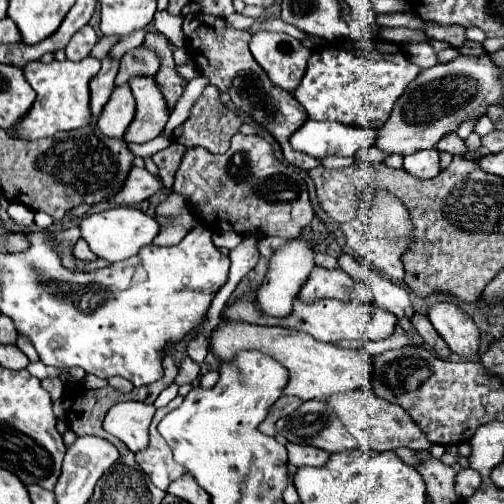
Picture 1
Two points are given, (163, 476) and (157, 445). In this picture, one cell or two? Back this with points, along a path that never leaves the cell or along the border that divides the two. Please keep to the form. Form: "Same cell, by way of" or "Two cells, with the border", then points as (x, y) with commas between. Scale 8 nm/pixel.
Same cell, by way of (161, 467), (164, 449)

